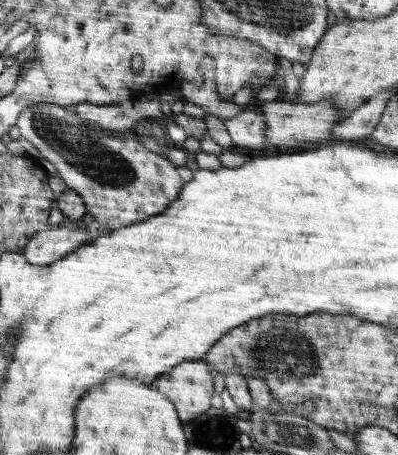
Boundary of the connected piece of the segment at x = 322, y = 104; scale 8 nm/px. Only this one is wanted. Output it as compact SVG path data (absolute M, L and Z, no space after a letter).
M282 98L271 102L251 105L255 110L262 113L266 123L266 143L262 145L285 145L285 147L295 147L305 141L321 141L331 137L331 129L338 121L338 109L329 101L321 100L308 104L299 101L289 101Z

